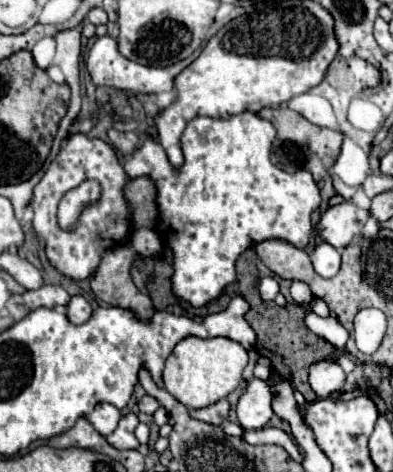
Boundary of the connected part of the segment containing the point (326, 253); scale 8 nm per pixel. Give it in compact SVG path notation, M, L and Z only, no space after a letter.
M320 241L310 257L316 273L322 277L334 277L340 269L340 251L326 241Z

